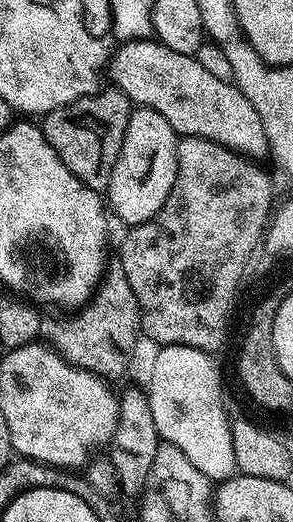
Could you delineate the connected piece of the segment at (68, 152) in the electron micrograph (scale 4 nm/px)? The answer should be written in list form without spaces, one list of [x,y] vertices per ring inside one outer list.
[[[109,85],[82,99],[71,101],[54,111],[48,111],[40,120],[41,132],[47,137],[51,149],[59,153],[59,161],[75,173],[83,185],[98,193],[108,192],[111,169],[119,157],[123,145],[123,133],[127,133],[127,121],[131,117],[134,104],[116,87]]]

